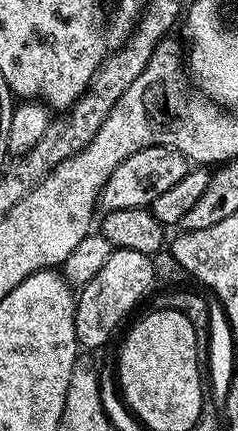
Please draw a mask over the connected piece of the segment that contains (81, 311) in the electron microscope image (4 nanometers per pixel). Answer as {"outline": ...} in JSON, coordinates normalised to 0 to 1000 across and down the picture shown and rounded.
{"outline":[[[471,578],[441,619],[328,673],[315,703],[315,766],[353,812],[416,810],[483,773],[483,761],[550,726],[550,715],[613,684],[651,652],[651,615],[630,594],[592,582]]]}

